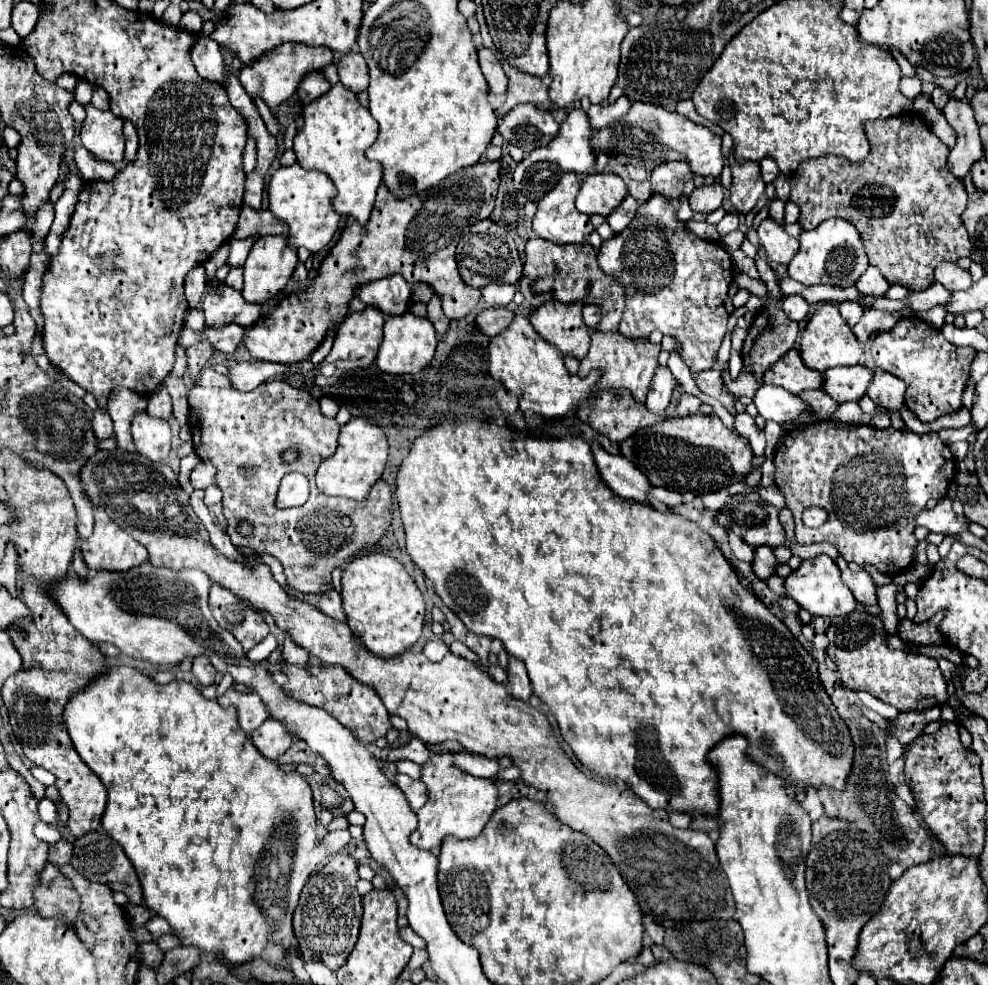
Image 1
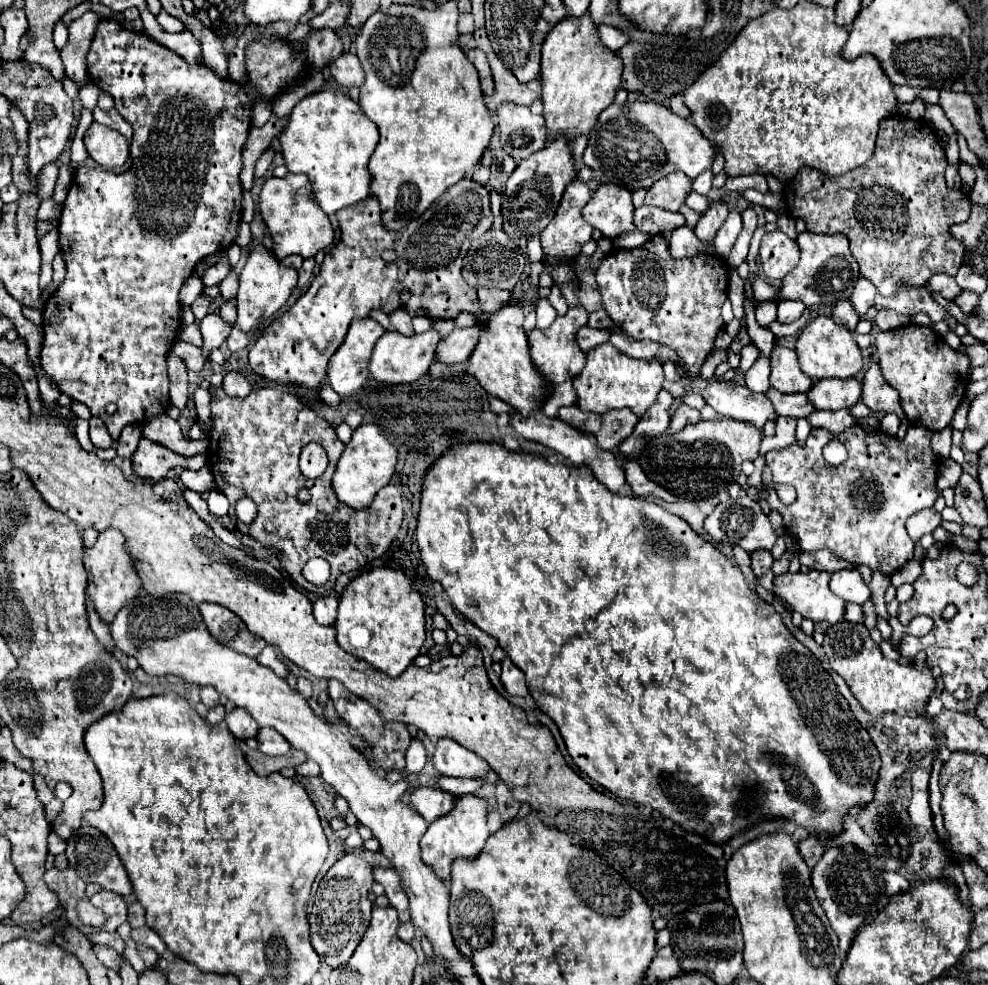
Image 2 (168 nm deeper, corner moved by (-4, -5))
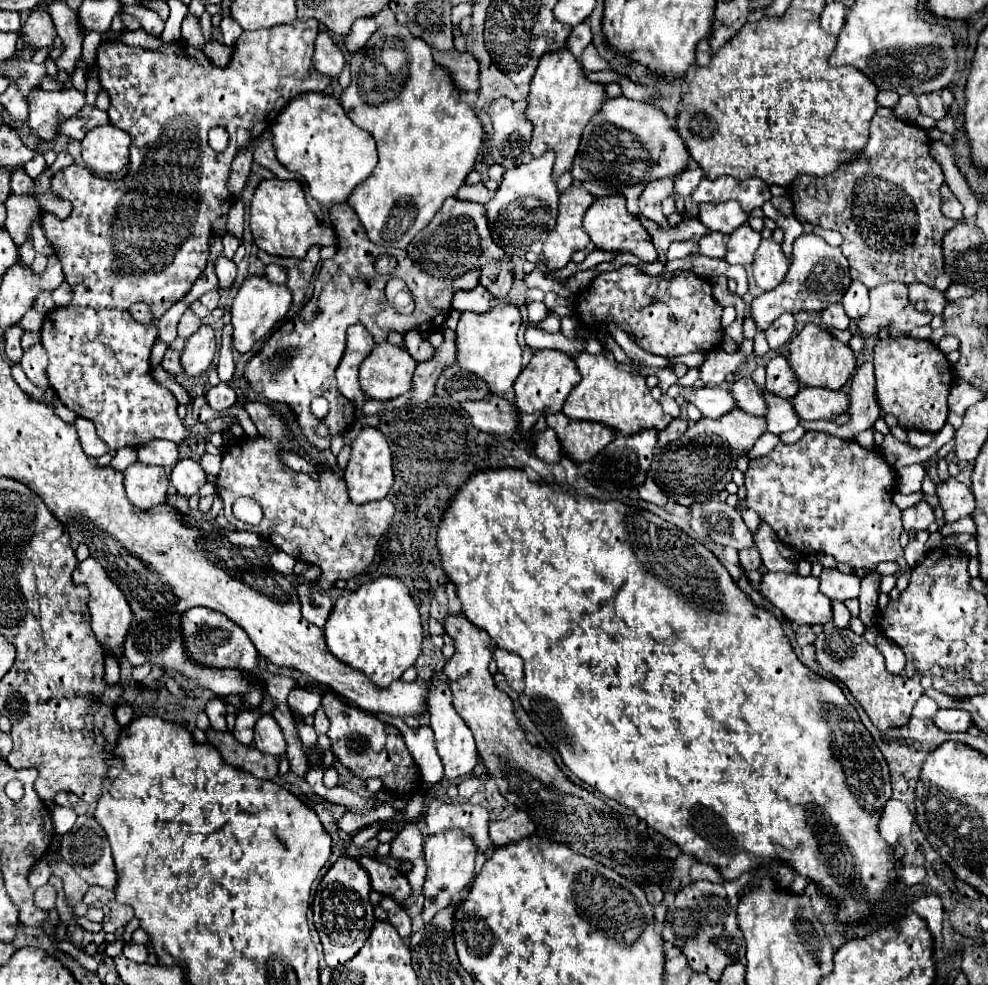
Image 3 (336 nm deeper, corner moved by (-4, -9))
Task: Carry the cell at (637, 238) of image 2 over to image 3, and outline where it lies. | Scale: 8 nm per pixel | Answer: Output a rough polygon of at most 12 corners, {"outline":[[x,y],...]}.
{"outline":[[674,241],[667,260],[682,259],[698,249],[696,241]]}

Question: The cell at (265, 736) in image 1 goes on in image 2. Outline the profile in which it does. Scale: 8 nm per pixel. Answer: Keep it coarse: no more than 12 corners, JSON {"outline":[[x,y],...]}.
{"outline":[[260,729],[258,751],[276,757],[290,751],[290,743],[276,729]]}

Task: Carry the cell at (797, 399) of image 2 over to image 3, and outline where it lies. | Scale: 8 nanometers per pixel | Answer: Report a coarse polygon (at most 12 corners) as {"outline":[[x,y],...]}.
{"outline":[[752,377],[734,381],[734,403],[740,409],[766,415],[762,391]]}

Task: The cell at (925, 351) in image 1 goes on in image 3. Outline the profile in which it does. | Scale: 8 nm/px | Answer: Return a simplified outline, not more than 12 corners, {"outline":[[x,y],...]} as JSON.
{"outline":[[878,341],[880,409],[938,433],[952,367],[936,345]]}

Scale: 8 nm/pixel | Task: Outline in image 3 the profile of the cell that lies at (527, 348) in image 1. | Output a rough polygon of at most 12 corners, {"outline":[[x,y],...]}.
{"outline":[[516,305],[464,311],[456,363],[514,401],[522,371]]}

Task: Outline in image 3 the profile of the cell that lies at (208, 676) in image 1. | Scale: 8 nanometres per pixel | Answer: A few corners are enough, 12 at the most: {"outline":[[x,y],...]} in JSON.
{"outline":[[212,699],[204,711],[214,731],[228,733],[226,705]]}

